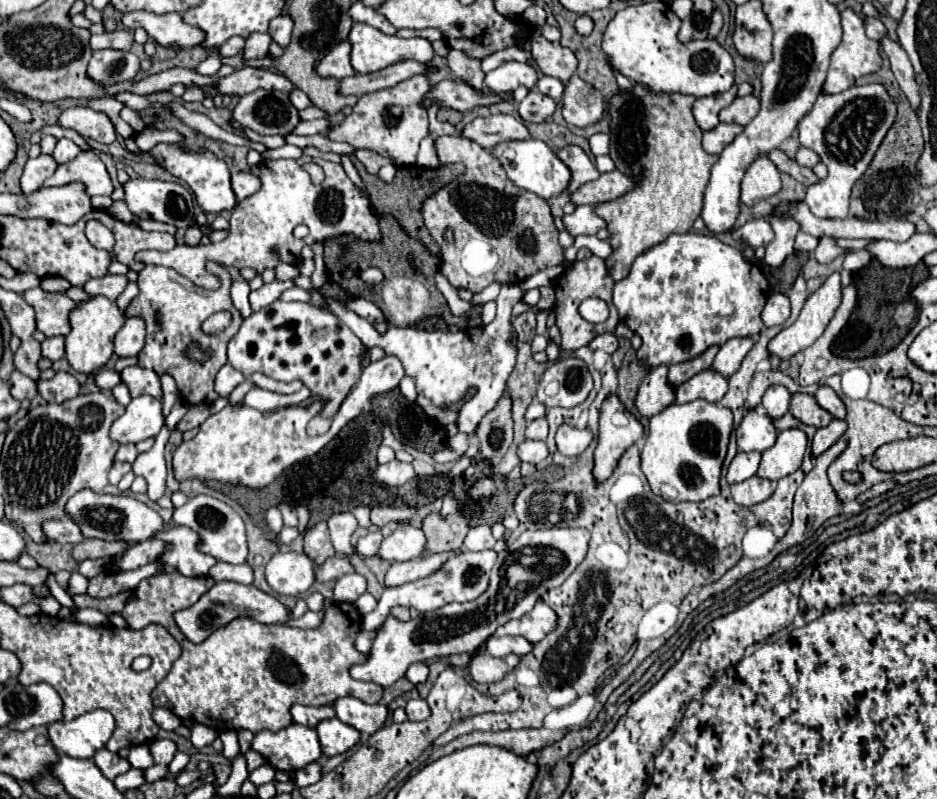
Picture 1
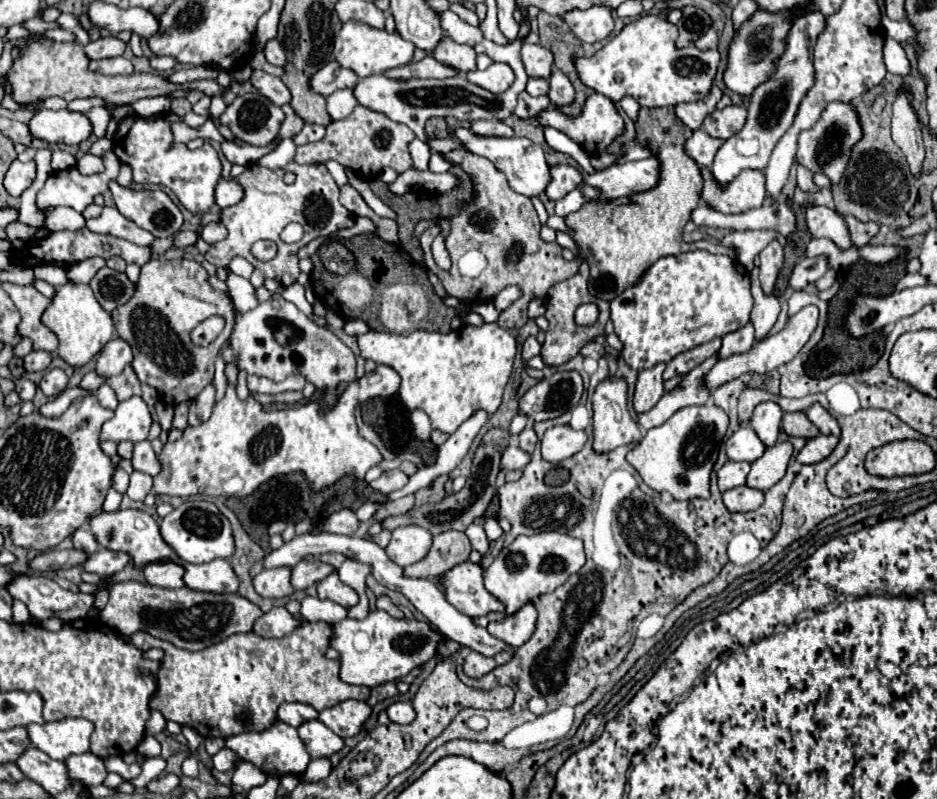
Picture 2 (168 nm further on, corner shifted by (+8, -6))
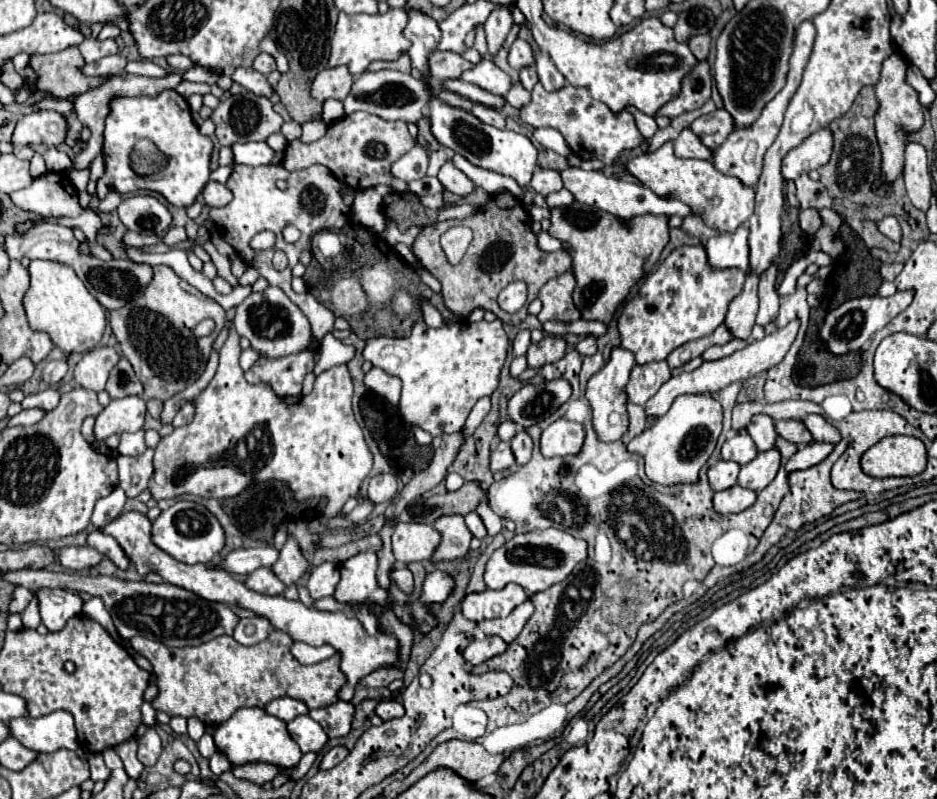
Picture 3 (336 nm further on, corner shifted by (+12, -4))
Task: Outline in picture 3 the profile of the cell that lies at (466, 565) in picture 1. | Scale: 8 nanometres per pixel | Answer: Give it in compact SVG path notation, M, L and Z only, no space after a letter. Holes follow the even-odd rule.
M508 583L500 591L486 589L484 593L466 595L460 607L462 607L462 613L466 619L480 623L484 619L506 617L514 607L518 607L526 599L528 599L528 595L520 585Z

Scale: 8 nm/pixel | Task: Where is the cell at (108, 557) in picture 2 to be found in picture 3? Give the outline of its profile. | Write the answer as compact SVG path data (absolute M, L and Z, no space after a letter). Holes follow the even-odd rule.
M70 545L70 547L56 549L56 561L70 571L82 571L98 565L102 561L102 555L92 547Z

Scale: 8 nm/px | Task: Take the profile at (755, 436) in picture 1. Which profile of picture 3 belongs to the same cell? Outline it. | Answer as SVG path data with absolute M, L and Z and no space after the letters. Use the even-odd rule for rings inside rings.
M738 431L732 439L728 439L722 445L722 459L736 461L740 465L750 463L756 457L756 453L756 445L752 443L752 437L746 431Z

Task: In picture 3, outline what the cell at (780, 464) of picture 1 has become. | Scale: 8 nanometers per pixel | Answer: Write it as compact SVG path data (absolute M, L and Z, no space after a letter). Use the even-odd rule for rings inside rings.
M776 449L762 451L756 455L756 459L752 459L748 465L740 469L738 485L758 493L776 477L778 467L780 467L780 453Z

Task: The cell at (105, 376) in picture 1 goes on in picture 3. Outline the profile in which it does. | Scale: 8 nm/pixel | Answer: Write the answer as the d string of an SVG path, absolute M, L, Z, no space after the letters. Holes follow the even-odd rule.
M26 409L26 411L20 411L18 415L14 415L10 421L8 421L8 427L30 427L34 423L38 423L42 417L44 417L46 411L42 409Z

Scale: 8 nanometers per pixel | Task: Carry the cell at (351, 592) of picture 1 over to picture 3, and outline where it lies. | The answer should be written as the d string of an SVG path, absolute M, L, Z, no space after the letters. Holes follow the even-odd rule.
M322 563L322 565L314 567L306 587L308 587L312 599L322 599L322 597L334 595L338 581L340 581L338 567L334 563Z

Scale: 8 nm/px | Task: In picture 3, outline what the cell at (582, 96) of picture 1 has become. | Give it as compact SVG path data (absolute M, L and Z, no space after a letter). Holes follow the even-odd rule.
M534 53L536 59L536 71L538 71L538 79L544 85L546 91L558 91L560 87L566 85L564 75L560 75L560 71L556 71L556 65L552 63L552 59L548 59L548 53Z

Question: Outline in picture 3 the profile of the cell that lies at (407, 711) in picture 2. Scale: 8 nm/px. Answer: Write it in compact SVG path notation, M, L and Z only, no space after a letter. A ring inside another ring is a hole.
M380 701L374 709L374 713L382 719L382 721L388 721L388 719L394 719L394 717L402 717L404 715L404 707L400 701Z

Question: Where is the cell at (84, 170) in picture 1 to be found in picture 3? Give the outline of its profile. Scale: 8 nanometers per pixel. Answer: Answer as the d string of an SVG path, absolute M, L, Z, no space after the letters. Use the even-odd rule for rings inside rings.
M44 173L10 199L16 207L42 217L78 217L82 213L76 189L62 173Z

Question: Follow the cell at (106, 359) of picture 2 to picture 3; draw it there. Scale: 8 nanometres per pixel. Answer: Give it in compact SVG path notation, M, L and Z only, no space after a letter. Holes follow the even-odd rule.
M96 347L78 361L74 369L74 379L80 387L90 389L90 391L102 391L108 379L110 369L118 363L120 355L112 347Z

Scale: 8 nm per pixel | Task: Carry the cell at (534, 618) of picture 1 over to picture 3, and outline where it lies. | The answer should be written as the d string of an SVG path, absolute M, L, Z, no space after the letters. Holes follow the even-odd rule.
M528 599L528 601L524 601L522 605L518 605L508 617L482 621L482 623L478 623L478 627L480 627L486 635L498 635L498 637L502 637L506 643L512 643L512 641L520 635L522 627L526 625L526 621L530 619L532 613L534 613L534 605L532 605L532 601Z

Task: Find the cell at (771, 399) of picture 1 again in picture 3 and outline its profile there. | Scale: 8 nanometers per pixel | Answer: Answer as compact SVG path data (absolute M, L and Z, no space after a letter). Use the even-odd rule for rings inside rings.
M754 415L746 427L748 435L754 439L758 451L768 451L774 447L776 441L776 427L768 415Z

